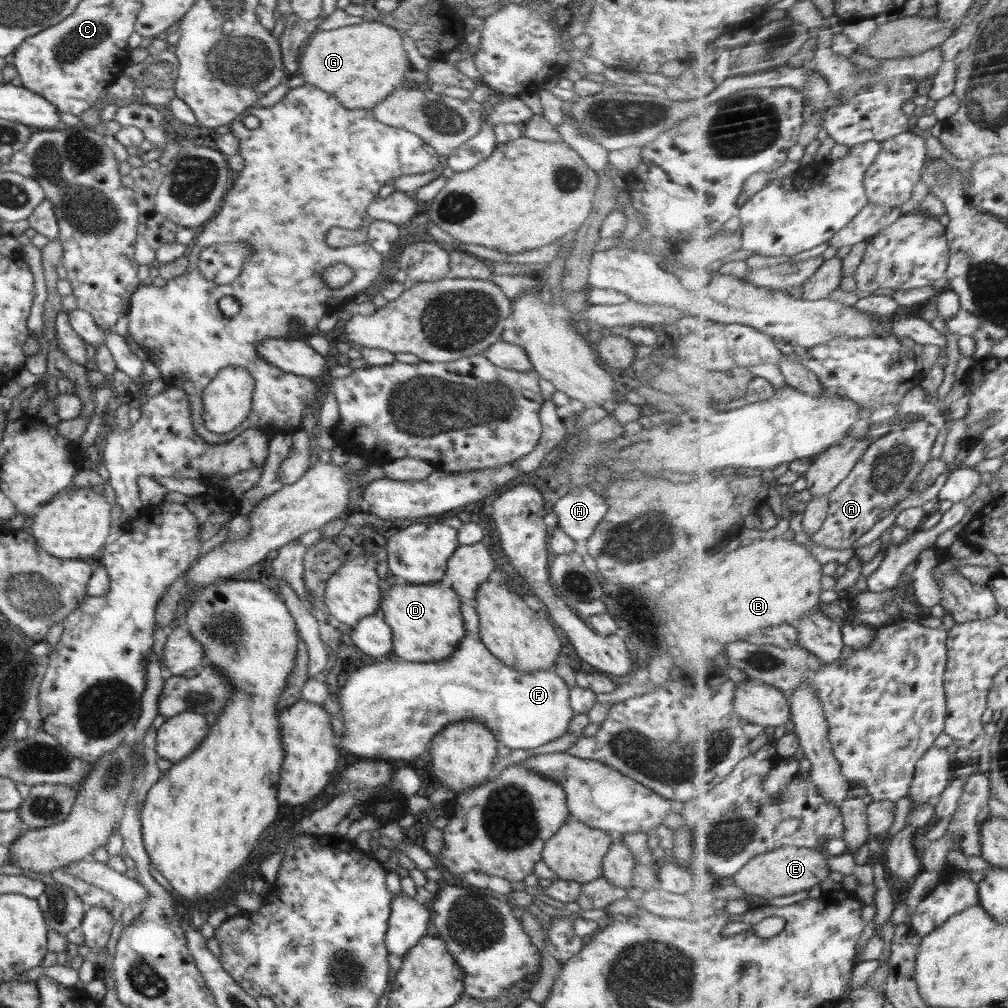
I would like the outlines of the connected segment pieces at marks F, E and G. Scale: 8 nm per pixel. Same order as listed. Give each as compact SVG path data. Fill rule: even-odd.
M466 634L462 640L459 640L458 648L450 653L445 659L439 661L426 662L408 662L399 657L400 661L388 659L387 656L378 658L376 654L376 662L372 666L364 666L350 674L348 680L344 684L344 688L340 691L340 706L344 717L344 738L337 738L340 748L344 754L352 752L356 756L364 756L364 758L394 758L394 760L412 760L418 758L420 754L426 750L428 742L432 740L435 734L438 734L447 724L458 722L461 720L475 720L485 724L495 736L495 739L500 743L502 749L518 749L530 750L530 748L538 748L542 744L552 742L556 738L560 738L566 734L569 728L570 721L575 715L569 701L569 687L566 682L560 678L554 669L542 669L533 673L520 672L516 669L506 666L497 656L494 656L489 648L480 640L480 637L475 634Z
M782 847L752 860L738 875L731 879L735 885L750 895L770 899L810 891L814 886L830 884L830 862L827 852L808 847Z
M362 22L334 30L316 30L303 49L303 54L300 57L299 74L303 76L306 83L318 86L324 92L334 94L344 108L373 109L393 90L407 82L413 68L406 56L403 39L395 28L376 22Z

